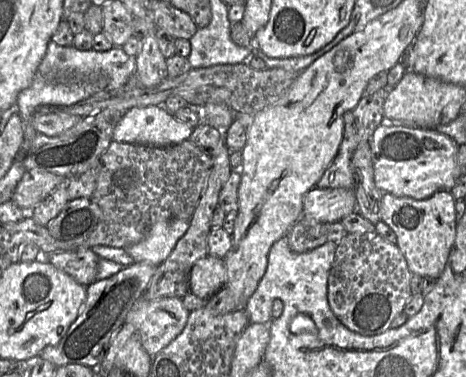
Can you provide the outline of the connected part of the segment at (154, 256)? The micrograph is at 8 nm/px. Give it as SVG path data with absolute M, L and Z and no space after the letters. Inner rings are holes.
M183 219L159 221L142 241L124 250L135 263L159 266L171 254L189 225L190 220Z

